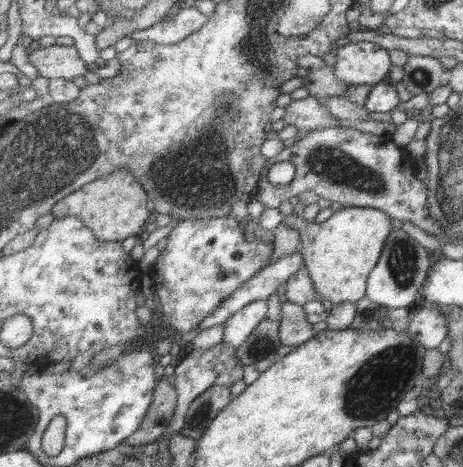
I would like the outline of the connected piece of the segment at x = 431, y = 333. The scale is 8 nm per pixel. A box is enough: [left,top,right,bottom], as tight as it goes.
[405,308,447,349]

